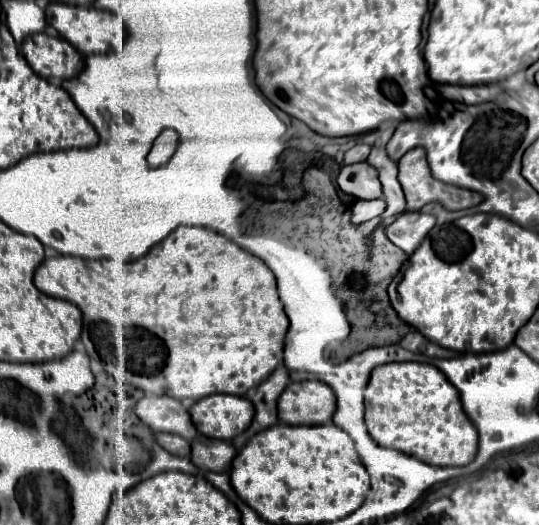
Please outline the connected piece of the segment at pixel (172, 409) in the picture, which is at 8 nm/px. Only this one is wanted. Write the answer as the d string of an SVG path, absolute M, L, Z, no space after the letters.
M144 397L140 399L132 411L152 429L176 433L186 441L196 437L196 429L190 423L190 415L178 399L172 397Z

